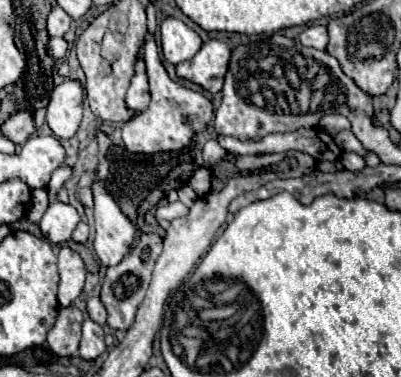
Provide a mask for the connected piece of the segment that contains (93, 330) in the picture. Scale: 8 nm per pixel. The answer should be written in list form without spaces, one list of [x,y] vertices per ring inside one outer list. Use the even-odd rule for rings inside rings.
[[[86,319],[82,325],[82,341],[80,341],[80,357],[82,359],[96,359],[106,351],[106,343],[104,343],[104,331],[100,325],[96,325],[94,321]]]

